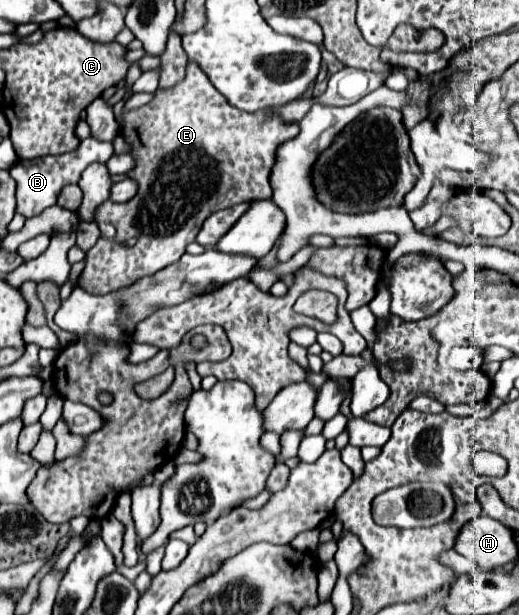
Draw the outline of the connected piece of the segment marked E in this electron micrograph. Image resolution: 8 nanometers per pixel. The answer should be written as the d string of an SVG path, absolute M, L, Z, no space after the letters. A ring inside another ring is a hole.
M188 63L188 71L186 71L186 79L182 83L178 83L176 87L172 89L158 89L152 103L140 107L140 109L134 109L134 111L128 111L124 117L122 117L122 137L132 145L132 155L136 157L138 165L136 169L132 169L128 173L128 177L136 179L140 189L138 189L138 195L134 199L130 199L128 203L114 203L111 200L104 202L98 207L98 213L96 213L96 223L100 225L100 231L102 231L102 241L98 241L90 251L88 251L88 257L86 257L86 267L82 269L82 279L80 279L80 287L86 289L88 293L112 293L112 289L122 289L124 285L132 285L132 281L138 281L140 277L146 277L146 275L152 275L156 273L158 269L164 269L164 265L172 265L176 263L184 251L186 251L186 245L192 243L202 227L202 223L216 211L220 209L228 209L236 203L252 203L256 199L270 199L272 197L272 187L270 187L270 181L268 181L268 173L272 173L272 165L276 163L276 149L284 143L284 141L290 141L292 137L296 137L296 133L300 133L300 127L298 123L284 123L284 121L276 121L276 119L270 119L266 115L268 111L258 111L258 113L244 113L240 109L234 109L232 105L228 105L228 101L224 101L224 97L214 89L214 85L210 83L210 79L202 73L202 69L196 65L196 63ZM130 237L136 237L136 245L134 247L128 247L126 241Z

